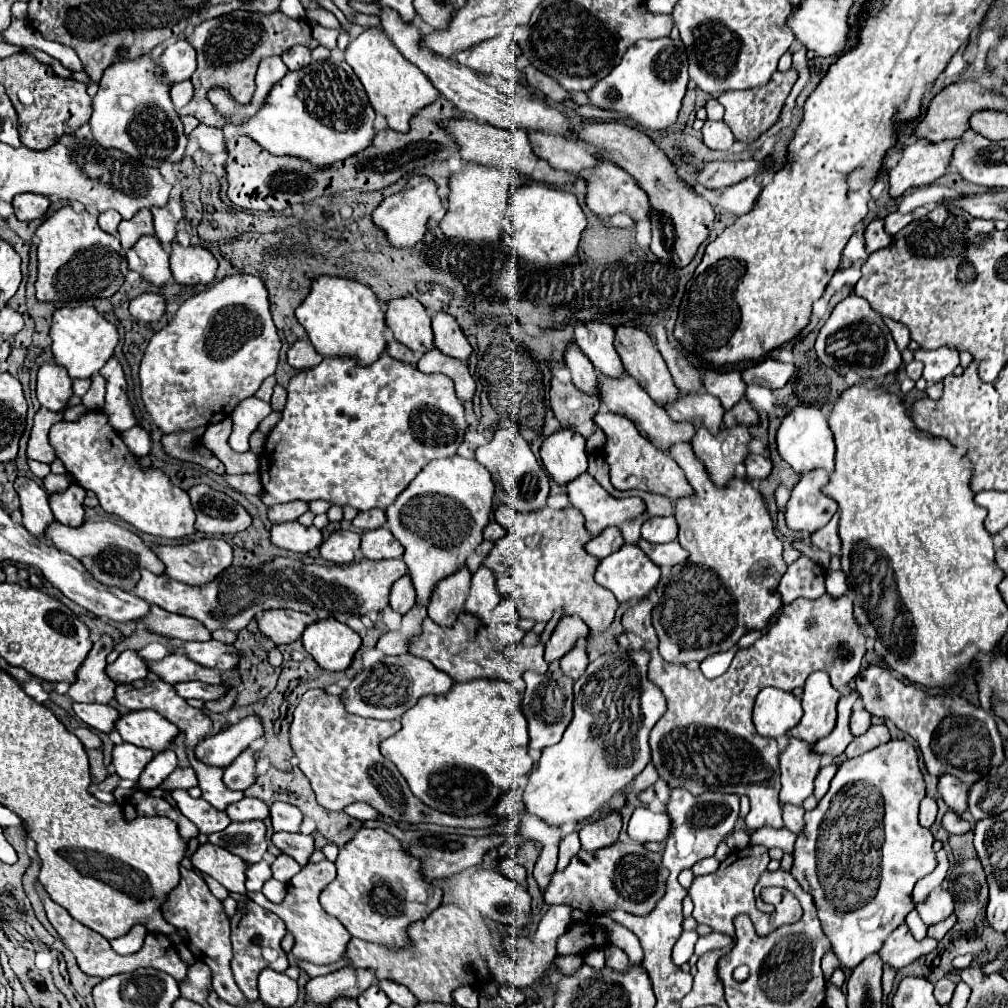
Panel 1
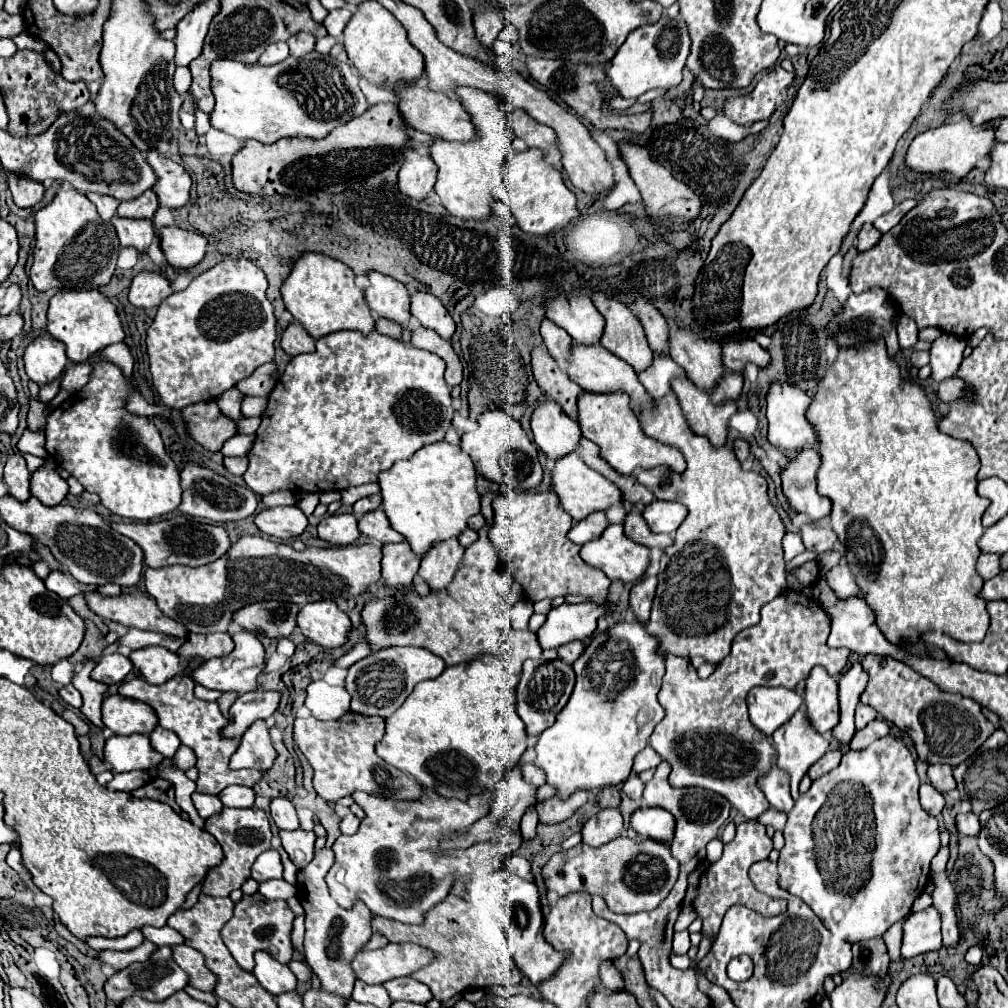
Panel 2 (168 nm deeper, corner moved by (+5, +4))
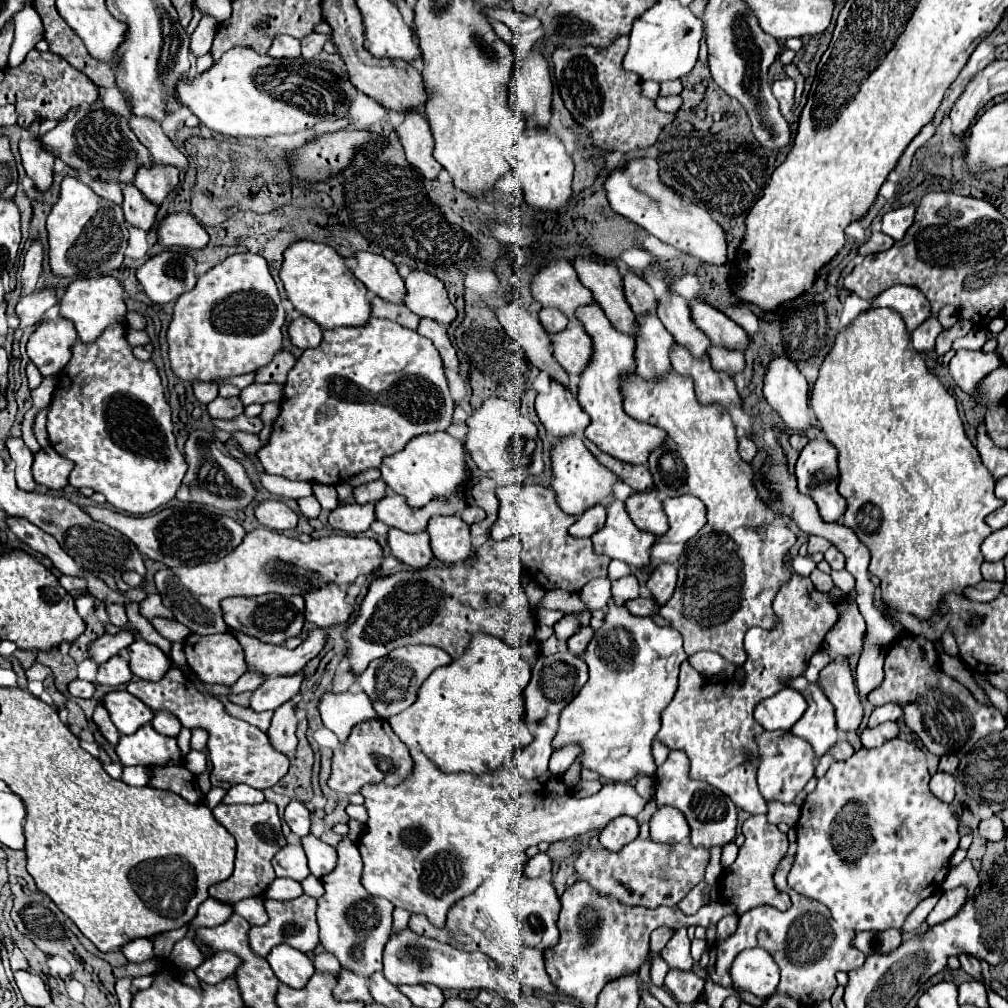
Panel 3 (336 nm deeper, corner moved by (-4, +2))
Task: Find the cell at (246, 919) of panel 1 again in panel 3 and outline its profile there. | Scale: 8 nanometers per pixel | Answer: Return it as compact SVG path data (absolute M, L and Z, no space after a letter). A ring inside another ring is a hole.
M301 895L293 901L265 901L265 909L267 909L267 915L269 915L269 921L261 927L251 927L249 931L249 941L251 941L251 949L265 957L275 945L279 943L287 943L303 953L309 953L317 947L319 943L319 925L317 925L317 917L315 917L315 911L317 911L317 899L309 897L309 895Z

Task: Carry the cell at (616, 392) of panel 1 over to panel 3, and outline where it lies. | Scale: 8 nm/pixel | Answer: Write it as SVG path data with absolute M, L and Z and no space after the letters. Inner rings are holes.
M577 321L569 323L561 333L553 333L551 347L553 357L571 379L579 377L579 373L587 367L593 353L593 341Z

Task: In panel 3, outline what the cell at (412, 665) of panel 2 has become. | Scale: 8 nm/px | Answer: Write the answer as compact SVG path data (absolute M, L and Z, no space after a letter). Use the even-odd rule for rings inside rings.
M407 645L407 647L397 647L389 655L371 661L369 667L361 673L359 683L361 683L361 689L373 701L373 707L379 713L379 717L387 719L387 717L391 717L391 715L401 713L403 709L407 709L415 701L417 689L421 687L421 683L437 667L443 667L443 665L449 665L449 663L451 663L451 655L445 653L439 647L433 647L433 645Z

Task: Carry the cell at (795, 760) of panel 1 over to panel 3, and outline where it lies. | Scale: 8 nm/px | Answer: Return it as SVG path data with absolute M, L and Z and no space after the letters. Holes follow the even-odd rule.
M803 675L793 677L793 681L785 681L785 685L799 691L809 705L801 721L797 721L797 725L793 725L791 731L809 741L811 747L815 749L815 755L821 757L823 753L829 751L829 747L833 747L833 743L837 743L833 705L825 697L821 687L817 683L809 683Z

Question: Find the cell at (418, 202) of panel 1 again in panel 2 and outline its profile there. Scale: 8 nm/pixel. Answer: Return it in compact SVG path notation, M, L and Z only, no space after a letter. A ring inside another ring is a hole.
M408 149L404 165L398 173L396 189L400 189L400 193L404 193L406 197L420 201L430 195L436 183L436 171L438 167L430 155L420 155L418 151Z

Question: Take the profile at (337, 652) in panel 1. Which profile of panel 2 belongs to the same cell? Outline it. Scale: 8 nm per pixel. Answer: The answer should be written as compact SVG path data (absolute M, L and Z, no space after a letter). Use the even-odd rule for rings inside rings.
M332 601L304 605L298 613L298 627L308 641L326 649L342 647L352 631L348 615Z

